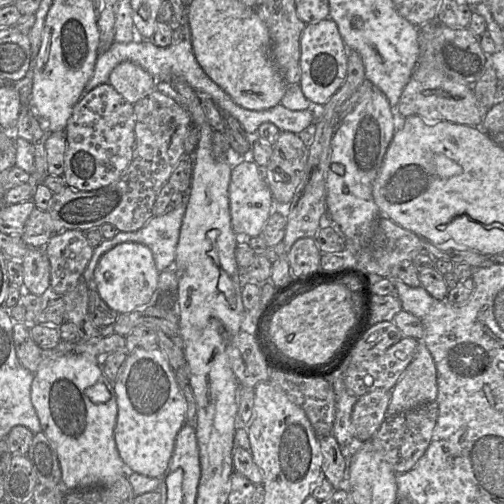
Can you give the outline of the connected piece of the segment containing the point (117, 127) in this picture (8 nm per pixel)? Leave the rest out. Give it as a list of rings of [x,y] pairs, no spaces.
[[[101,84],[84,94],[75,105],[65,133],[63,177],[67,185],[86,192],[106,187],[119,180],[132,159],[135,143],[133,105],[110,84]]]

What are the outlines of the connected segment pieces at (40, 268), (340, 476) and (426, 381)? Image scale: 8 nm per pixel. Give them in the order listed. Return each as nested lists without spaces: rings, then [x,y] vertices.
[[[29,248],[22,265],[24,291],[42,295],[50,289],[50,262],[44,248]]]
[[[333,435],[319,438],[322,455],[321,471],[333,488],[346,489],[347,460],[342,455],[341,448]]]
[[[418,340],[415,357],[391,391],[387,416],[436,401],[437,369],[423,340]]]

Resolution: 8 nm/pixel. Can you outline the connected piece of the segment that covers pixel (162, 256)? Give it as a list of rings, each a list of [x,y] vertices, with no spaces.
[[[188,194],[176,209],[168,209],[160,216],[153,216],[142,228],[135,232],[118,232],[115,237],[94,248],[93,255],[83,273],[85,282],[94,278],[95,268],[100,258],[116,245],[135,242],[146,245],[153,253],[157,270],[162,272],[175,261],[176,248],[180,236],[182,220],[186,212]]]

